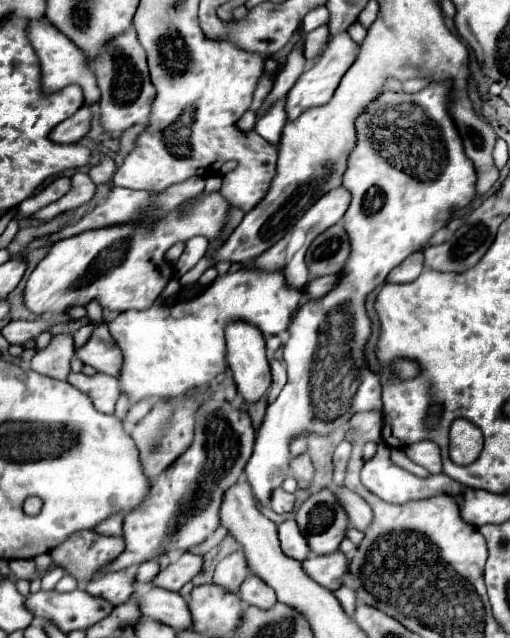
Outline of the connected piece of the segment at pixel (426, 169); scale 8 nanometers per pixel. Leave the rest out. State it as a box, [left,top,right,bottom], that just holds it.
[245,81,475,507]

